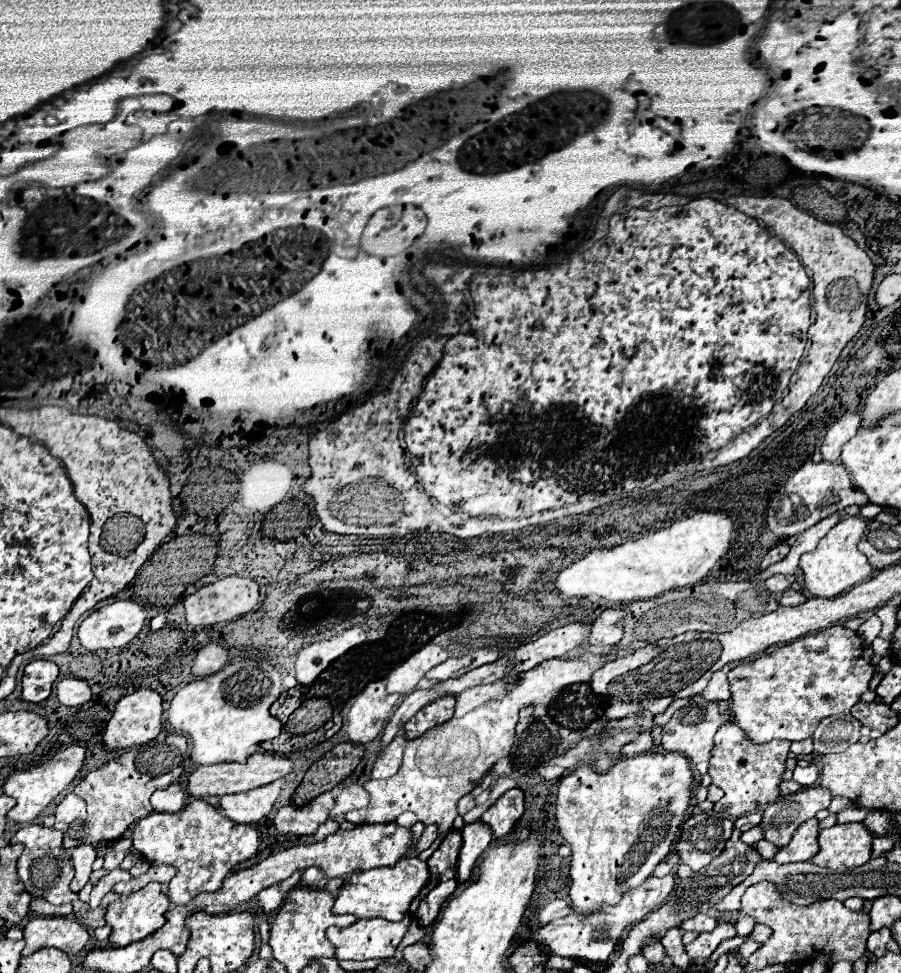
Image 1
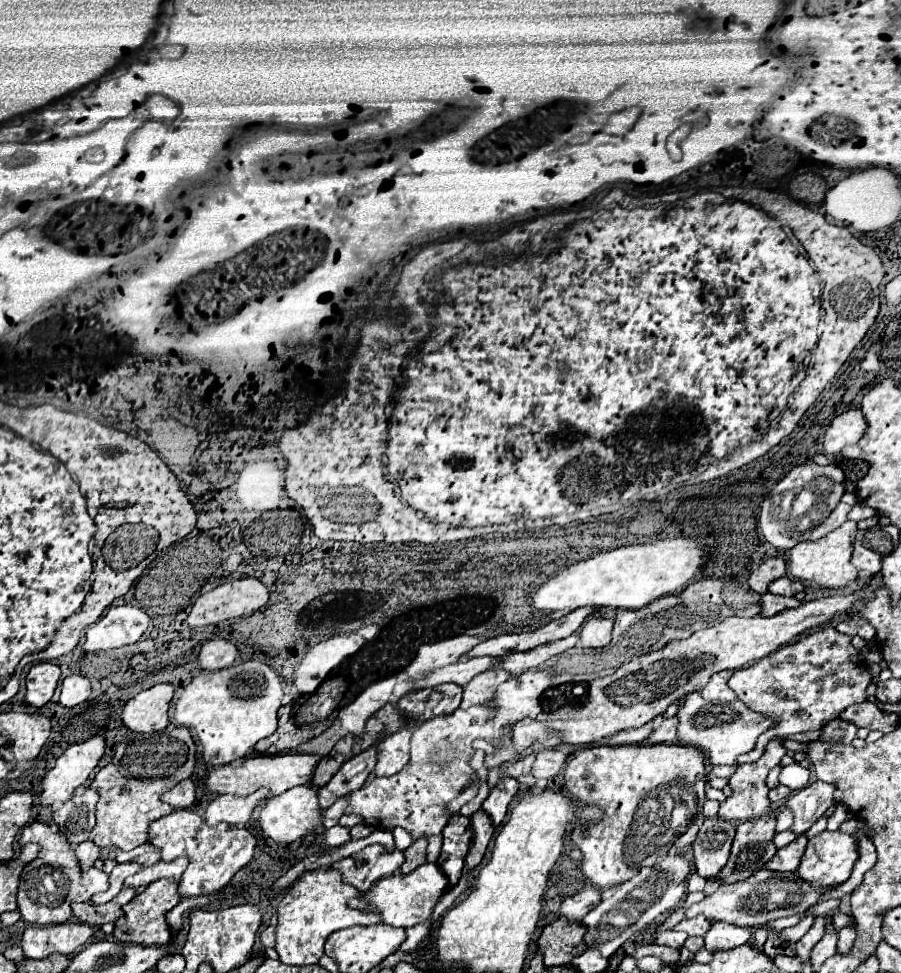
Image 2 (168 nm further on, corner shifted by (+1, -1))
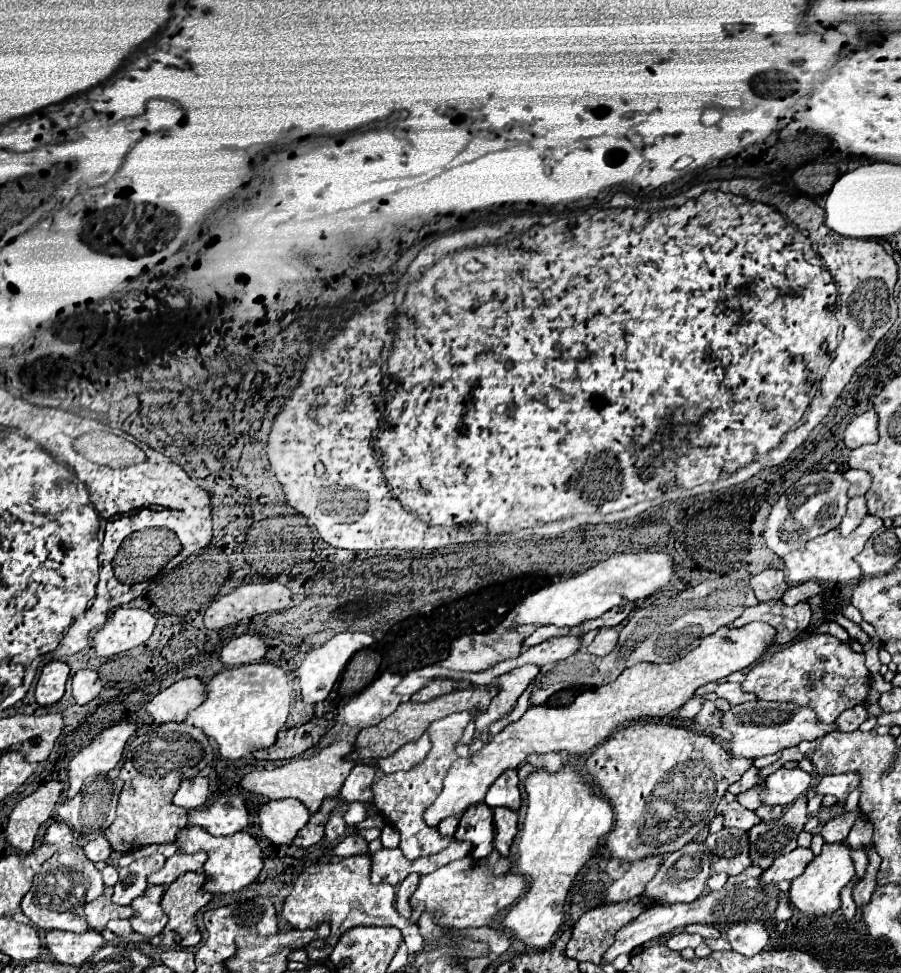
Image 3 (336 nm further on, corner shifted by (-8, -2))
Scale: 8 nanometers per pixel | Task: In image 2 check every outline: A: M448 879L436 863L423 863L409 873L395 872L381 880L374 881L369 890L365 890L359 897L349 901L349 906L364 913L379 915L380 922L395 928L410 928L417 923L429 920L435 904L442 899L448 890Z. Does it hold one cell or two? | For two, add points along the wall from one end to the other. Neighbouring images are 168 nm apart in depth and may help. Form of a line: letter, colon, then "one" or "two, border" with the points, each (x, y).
A: one

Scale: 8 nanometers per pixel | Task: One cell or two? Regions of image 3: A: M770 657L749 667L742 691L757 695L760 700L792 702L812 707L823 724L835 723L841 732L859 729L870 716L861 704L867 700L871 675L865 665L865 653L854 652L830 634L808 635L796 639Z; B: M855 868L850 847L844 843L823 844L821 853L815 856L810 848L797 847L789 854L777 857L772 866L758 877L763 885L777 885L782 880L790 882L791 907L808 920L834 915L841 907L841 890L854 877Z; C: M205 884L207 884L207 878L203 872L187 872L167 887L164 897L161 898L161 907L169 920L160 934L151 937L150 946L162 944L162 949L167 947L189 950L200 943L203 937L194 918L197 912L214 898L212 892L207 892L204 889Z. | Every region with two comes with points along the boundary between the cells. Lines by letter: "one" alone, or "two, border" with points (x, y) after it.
A: two, border (860, 705), (848, 707), (835, 722)
B: two, border (815, 857), (803, 870), (791, 883)
C: one

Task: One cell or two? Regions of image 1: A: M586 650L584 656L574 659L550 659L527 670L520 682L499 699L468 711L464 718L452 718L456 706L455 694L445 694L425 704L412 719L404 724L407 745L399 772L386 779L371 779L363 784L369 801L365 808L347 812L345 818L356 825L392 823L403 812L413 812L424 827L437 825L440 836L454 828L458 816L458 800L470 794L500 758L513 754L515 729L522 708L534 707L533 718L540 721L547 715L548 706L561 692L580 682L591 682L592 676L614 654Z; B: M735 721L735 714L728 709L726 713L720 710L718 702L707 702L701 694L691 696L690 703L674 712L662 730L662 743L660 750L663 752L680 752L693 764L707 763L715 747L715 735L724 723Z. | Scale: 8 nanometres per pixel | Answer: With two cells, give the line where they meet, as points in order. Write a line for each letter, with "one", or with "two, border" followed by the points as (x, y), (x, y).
A: two, border (452, 718), (434, 725), (415, 738), (407, 739)
B: one

